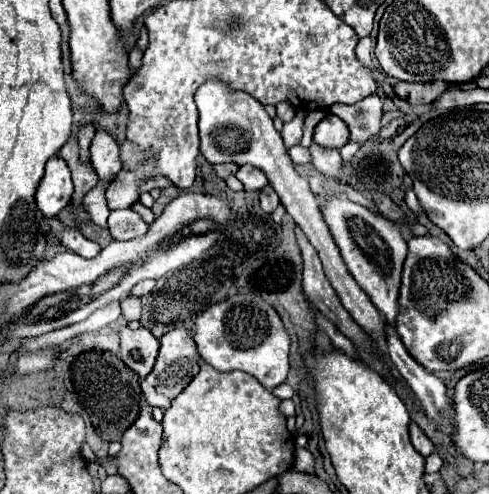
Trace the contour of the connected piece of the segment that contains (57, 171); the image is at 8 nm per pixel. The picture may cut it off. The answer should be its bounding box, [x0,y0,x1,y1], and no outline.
[35,154,75,218]

